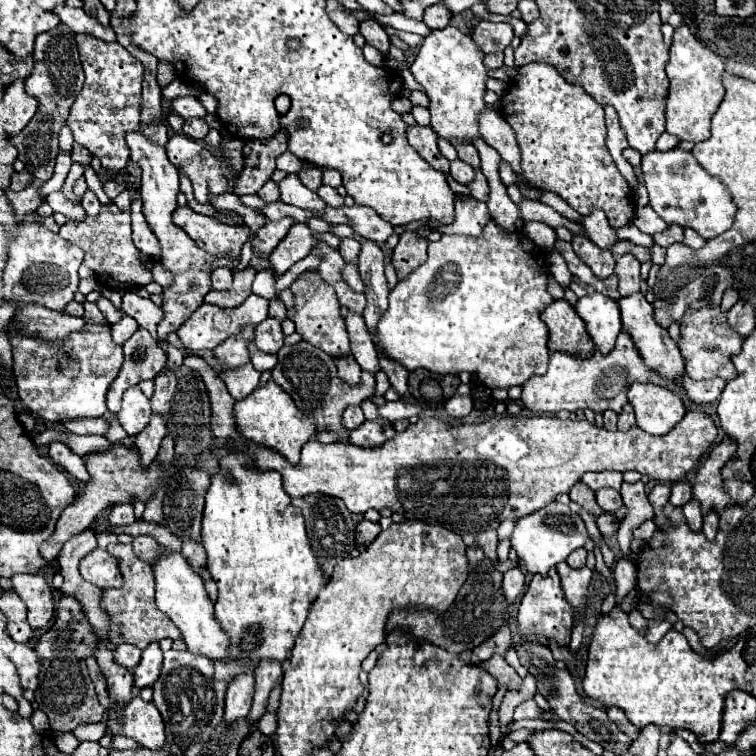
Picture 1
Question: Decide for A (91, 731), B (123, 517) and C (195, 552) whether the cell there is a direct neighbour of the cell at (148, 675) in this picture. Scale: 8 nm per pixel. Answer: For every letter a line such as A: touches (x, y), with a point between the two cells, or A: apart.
A: apart
B: apart
C: apart

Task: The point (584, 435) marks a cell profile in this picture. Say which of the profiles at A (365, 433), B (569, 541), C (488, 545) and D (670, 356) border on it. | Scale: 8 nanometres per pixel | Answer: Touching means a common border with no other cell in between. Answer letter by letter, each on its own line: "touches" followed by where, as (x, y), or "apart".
A: touches (371, 447)
B: touches (537, 510)
C: touches (484, 531)
D: apart

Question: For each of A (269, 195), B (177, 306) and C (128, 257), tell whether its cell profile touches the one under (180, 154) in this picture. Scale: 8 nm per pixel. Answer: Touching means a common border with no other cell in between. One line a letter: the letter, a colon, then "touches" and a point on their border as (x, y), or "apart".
A: apart
B: touches (170, 161)
C: apart

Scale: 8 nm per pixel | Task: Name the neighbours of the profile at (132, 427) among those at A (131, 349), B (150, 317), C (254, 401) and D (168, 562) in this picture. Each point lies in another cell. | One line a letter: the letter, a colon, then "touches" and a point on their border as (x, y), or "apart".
A: touches (122, 397)
B: apart
C: apart
D: apart

